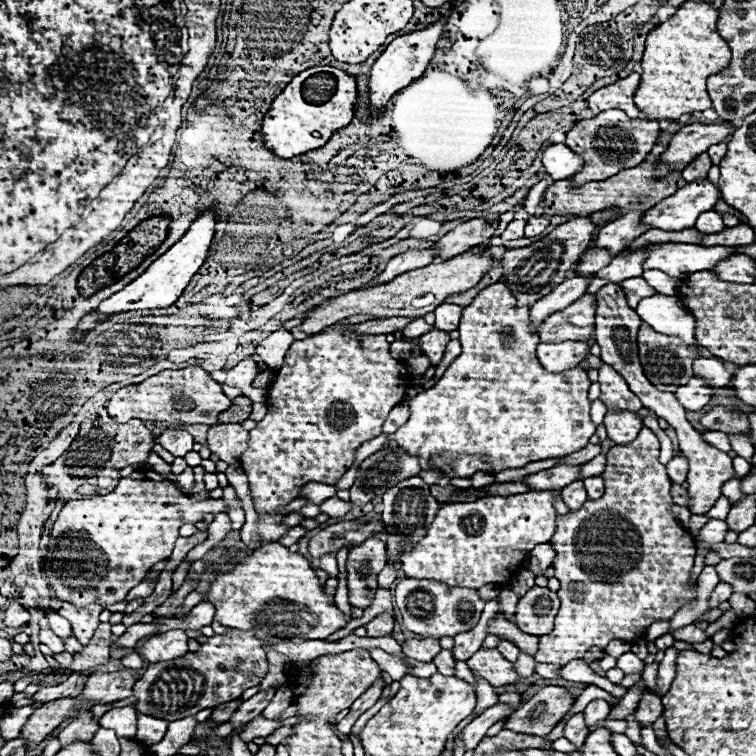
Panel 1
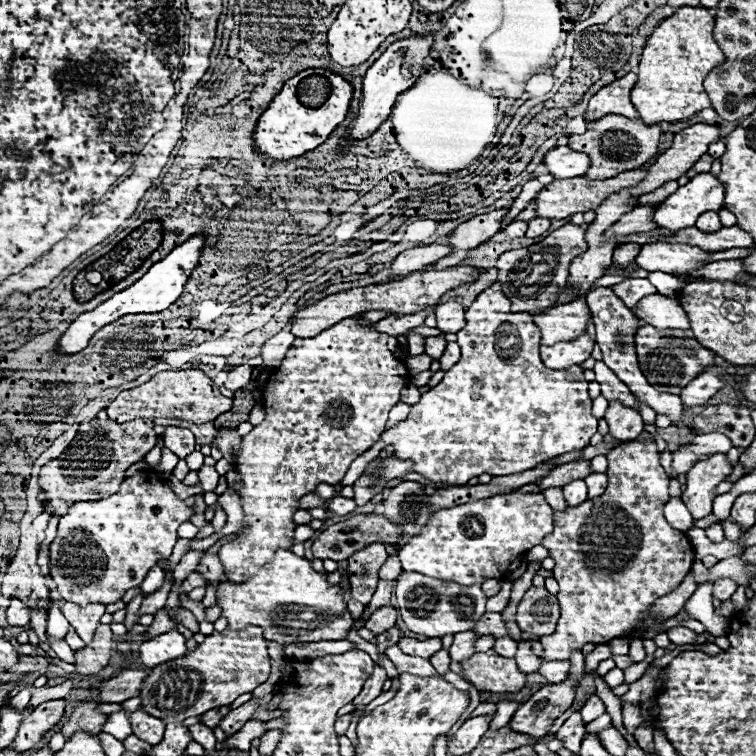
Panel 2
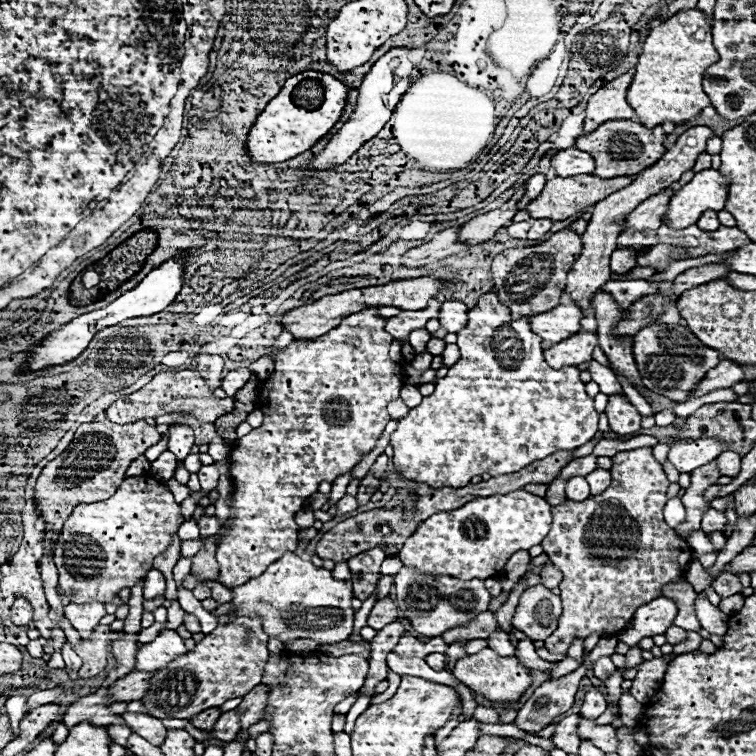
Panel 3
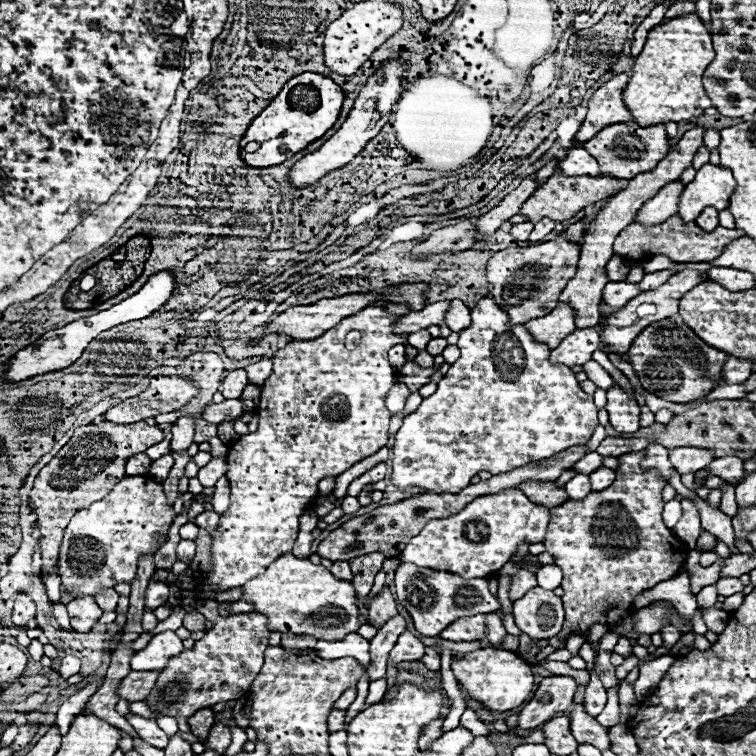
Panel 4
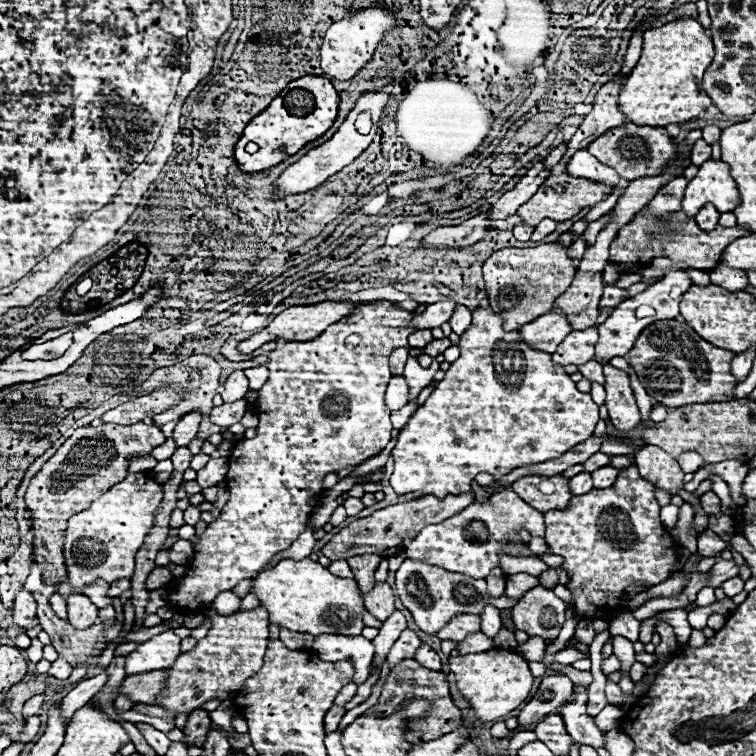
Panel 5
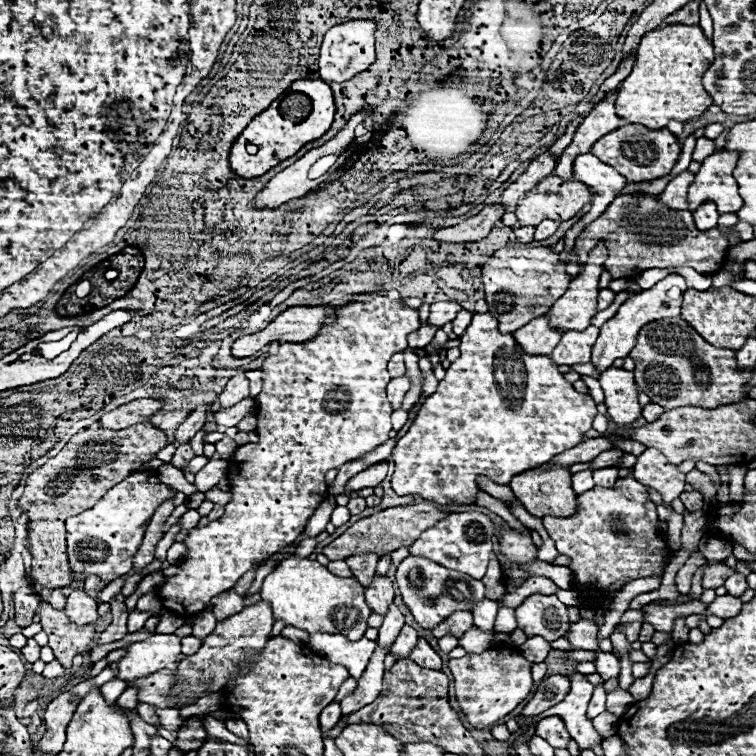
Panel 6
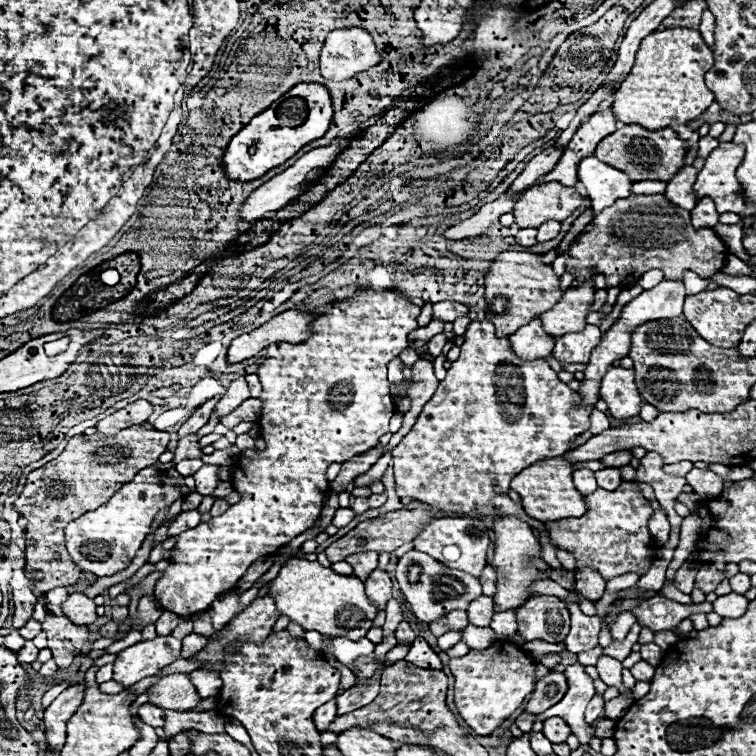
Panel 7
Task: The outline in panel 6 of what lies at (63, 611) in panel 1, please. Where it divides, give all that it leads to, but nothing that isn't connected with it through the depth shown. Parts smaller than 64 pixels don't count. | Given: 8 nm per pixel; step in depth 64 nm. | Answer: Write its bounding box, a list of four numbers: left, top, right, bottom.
[66,590,98,626]

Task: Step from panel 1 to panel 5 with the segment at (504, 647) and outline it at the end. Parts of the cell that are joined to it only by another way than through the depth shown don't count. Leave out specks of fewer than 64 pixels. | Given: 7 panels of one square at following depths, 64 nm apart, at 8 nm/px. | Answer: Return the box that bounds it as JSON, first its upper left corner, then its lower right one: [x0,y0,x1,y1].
[480,606,502,638]

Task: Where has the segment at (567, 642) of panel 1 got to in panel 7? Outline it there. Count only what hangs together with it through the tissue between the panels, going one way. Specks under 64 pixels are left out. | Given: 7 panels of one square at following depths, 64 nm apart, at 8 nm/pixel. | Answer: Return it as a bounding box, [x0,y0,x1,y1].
[546,482,660,582]

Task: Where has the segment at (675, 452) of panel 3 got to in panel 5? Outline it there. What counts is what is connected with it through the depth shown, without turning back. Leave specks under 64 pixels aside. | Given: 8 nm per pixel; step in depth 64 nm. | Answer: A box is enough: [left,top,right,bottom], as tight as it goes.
[676,452,706,474]

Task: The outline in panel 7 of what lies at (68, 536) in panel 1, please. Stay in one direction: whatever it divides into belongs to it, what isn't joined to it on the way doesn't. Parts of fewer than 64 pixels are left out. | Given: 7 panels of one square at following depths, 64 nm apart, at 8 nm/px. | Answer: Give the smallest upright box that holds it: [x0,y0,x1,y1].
[66,466,182,578]

